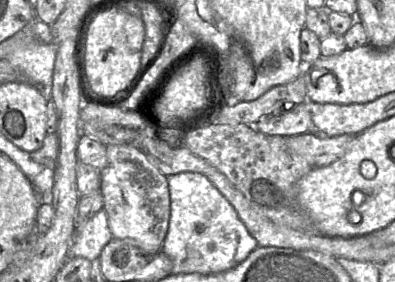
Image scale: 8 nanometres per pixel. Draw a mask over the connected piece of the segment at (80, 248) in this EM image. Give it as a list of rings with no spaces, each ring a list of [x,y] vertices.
[[[104,209],[98,211],[91,219],[89,219],[82,229],[76,230],[76,212],[75,212],[75,232],[74,243],[71,247],[71,256],[84,257],[90,261],[100,257],[103,248],[113,239],[108,216]]]

